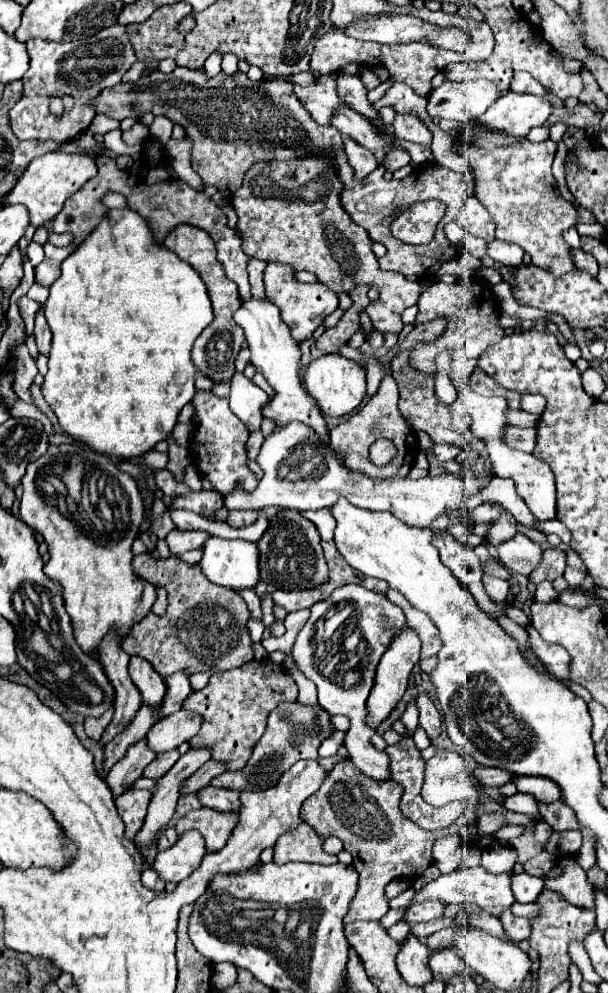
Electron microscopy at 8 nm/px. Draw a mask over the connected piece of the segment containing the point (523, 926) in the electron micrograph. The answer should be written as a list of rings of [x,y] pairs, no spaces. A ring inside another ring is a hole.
[[[504,911],[500,917],[502,925],[504,925],[504,933],[514,941],[520,943],[524,939],[530,937],[530,921],[524,917],[516,917],[512,915],[512,911]]]

